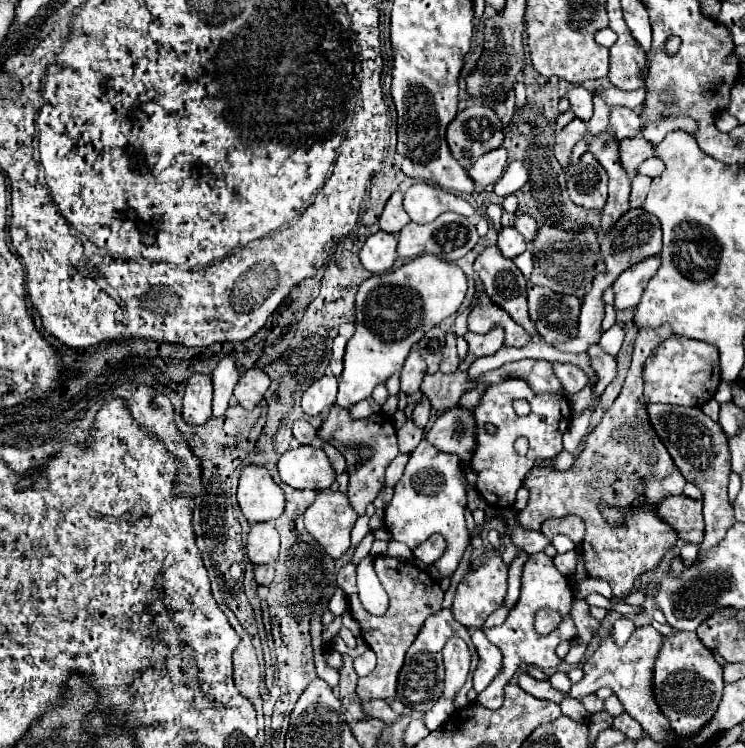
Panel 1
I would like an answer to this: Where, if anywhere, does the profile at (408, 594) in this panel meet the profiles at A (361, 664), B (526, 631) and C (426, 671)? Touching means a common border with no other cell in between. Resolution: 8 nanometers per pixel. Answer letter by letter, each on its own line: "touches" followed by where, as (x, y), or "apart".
A: touches (374, 666)
B: apart
C: touches (409, 647)

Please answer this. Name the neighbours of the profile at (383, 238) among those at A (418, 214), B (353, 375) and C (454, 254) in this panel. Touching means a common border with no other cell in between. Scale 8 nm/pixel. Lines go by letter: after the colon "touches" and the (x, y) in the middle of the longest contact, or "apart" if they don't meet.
A: apart
B: touches (381, 273)
C: touches (396, 246)

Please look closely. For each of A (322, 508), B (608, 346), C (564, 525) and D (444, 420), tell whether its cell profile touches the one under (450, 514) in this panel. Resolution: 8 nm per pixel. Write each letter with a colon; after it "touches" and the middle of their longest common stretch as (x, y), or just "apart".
A: apart
B: apart
C: apart
D: touches (443, 451)

